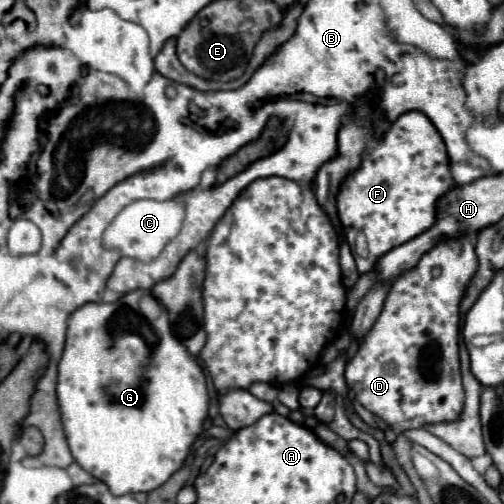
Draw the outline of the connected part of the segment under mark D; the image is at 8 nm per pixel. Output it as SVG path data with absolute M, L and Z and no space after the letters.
M467 235L443 241L431 251L427 251L417 263L417 267L403 273L391 283L379 319L367 333L357 355L347 363L345 379L347 385L355 391L355 399L363 403L367 411L381 417L397 433L403 433L407 429L419 429L431 423L457 421L457 417L461 415L465 393L459 369L459 303L475 271L477 255Z

